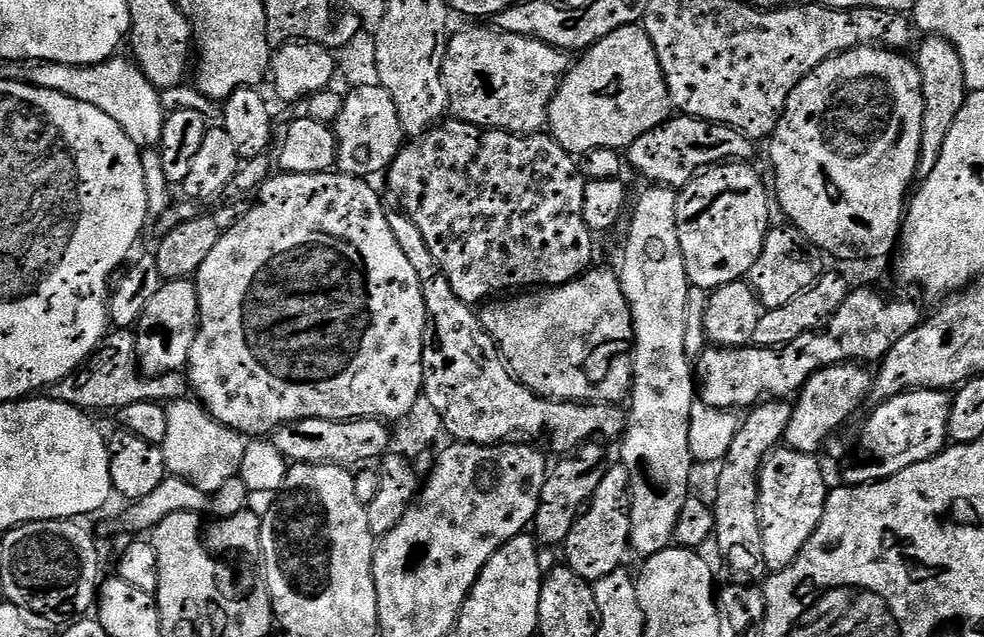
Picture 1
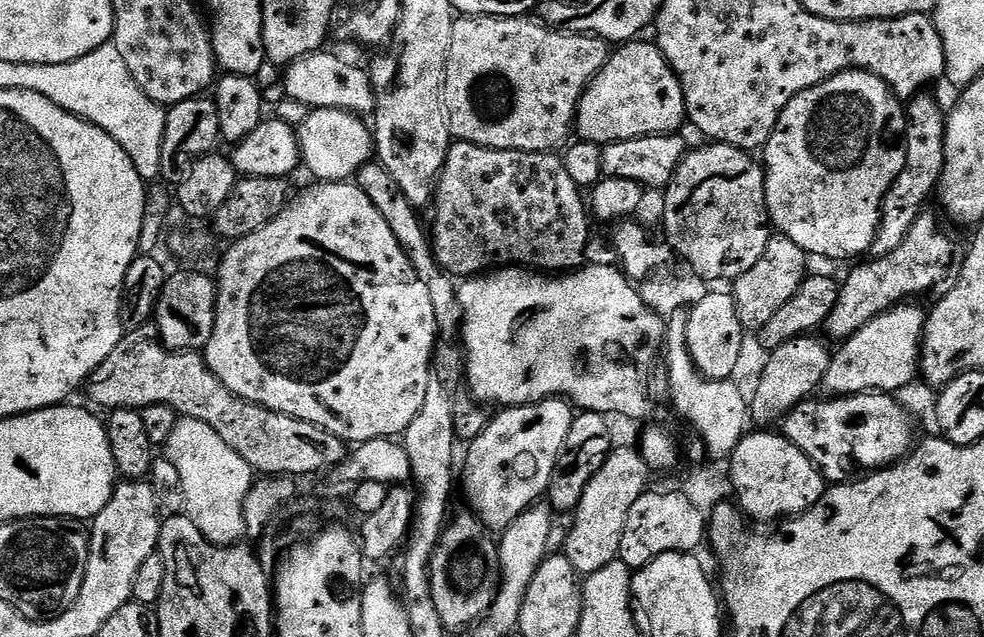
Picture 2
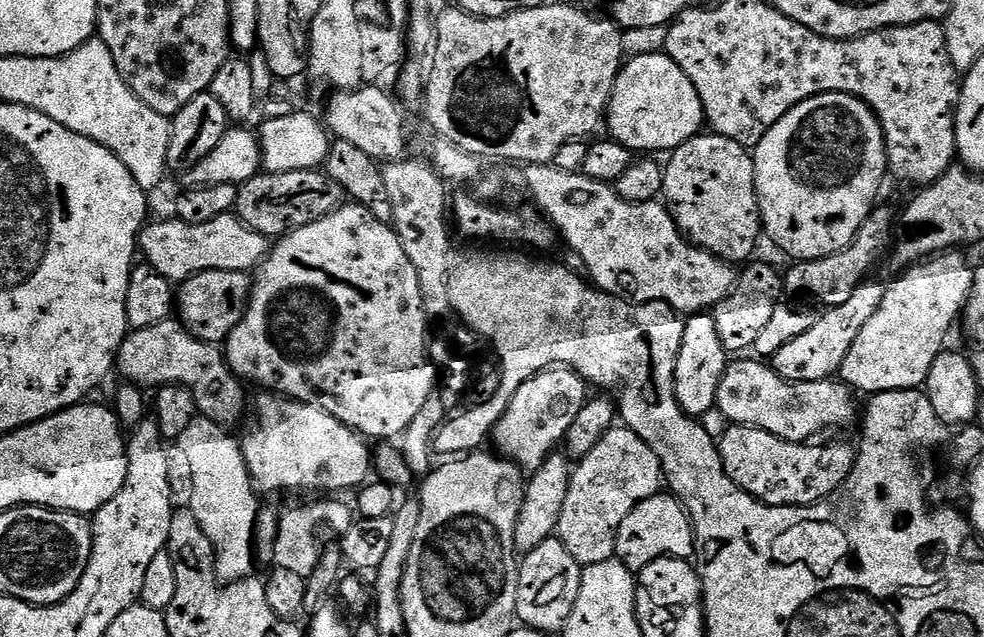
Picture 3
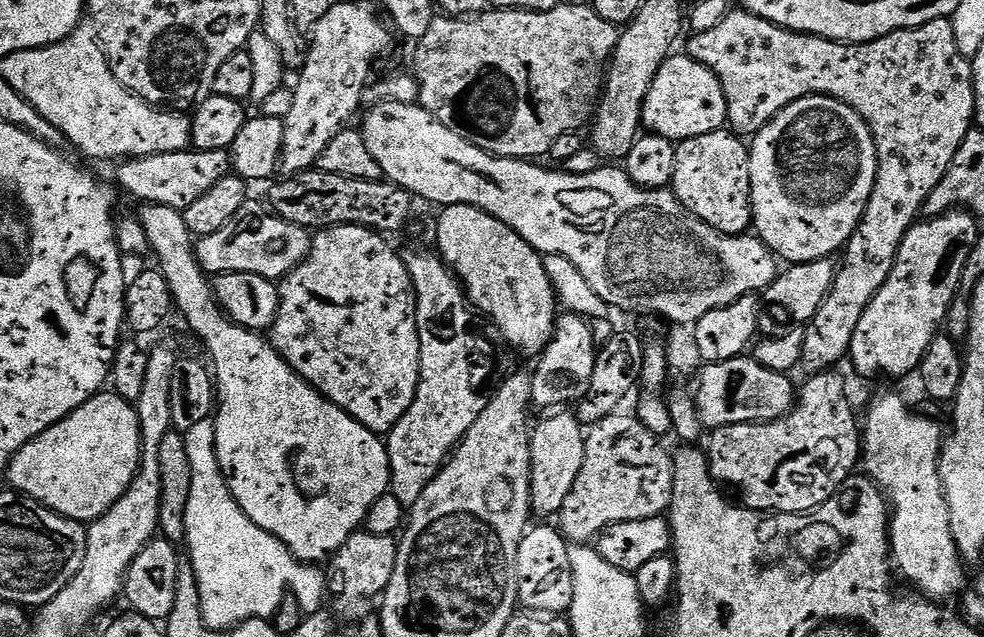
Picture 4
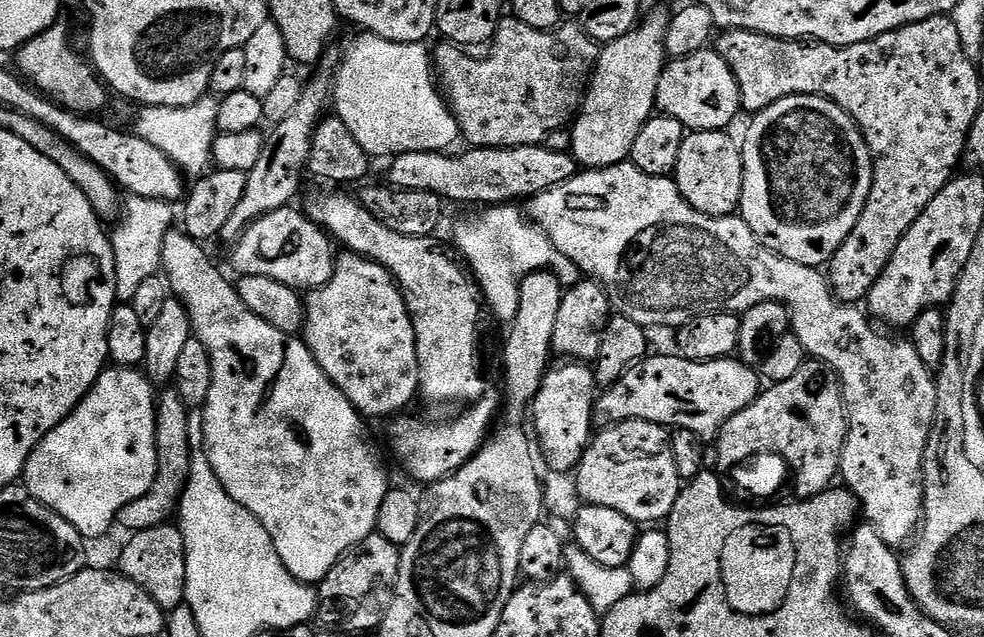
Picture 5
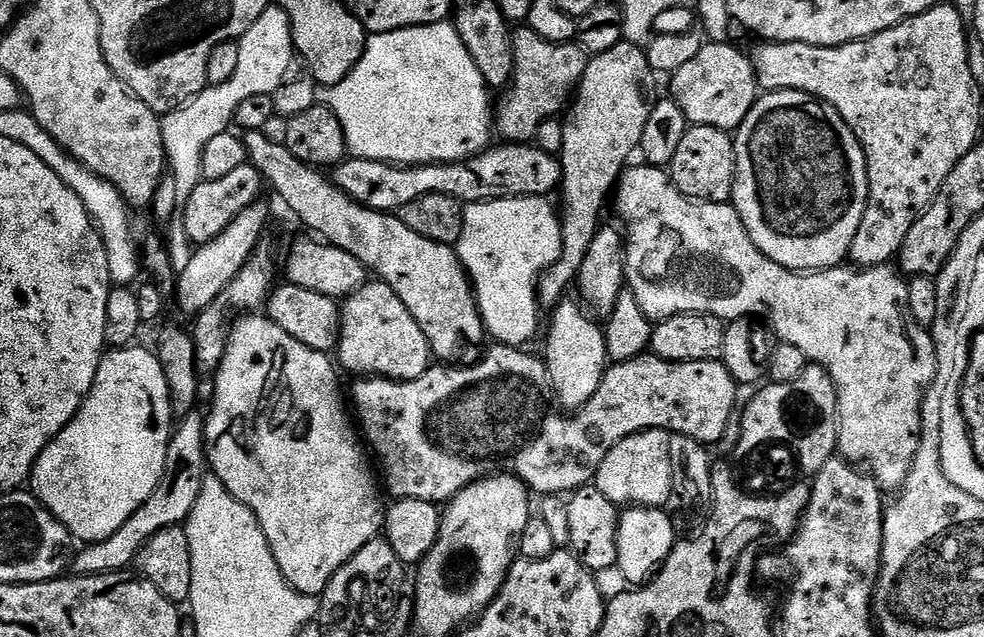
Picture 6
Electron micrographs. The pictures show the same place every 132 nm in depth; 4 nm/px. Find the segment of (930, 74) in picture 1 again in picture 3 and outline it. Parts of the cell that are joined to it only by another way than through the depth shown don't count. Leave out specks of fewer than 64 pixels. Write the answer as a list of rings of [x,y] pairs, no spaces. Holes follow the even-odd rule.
[[[883,206],[873,208],[871,214],[866,218],[866,222],[862,222],[862,226],[850,242],[850,246],[821,260],[793,263],[791,265],[793,268],[784,276],[785,293],[805,292],[806,295],[813,296],[818,303],[824,304],[825,309],[842,306],[842,302],[846,302],[846,298],[850,298],[850,294],[858,285],[865,283],[871,277],[868,275],[871,274],[872,267],[883,258],[884,251],[886,251],[886,256],[894,240],[892,227],[895,229],[897,224],[898,212],[895,212],[894,209],[883,208]]]

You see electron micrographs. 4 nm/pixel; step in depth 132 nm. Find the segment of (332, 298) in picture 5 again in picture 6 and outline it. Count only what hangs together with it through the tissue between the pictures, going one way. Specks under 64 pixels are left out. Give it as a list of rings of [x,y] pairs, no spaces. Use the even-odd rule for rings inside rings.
[[[379,282],[364,284],[343,301],[334,356],[339,367],[353,372],[353,377],[383,376],[385,380],[399,381],[418,378],[428,371],[433,359],[426,334],[422,334],[422,326],[414,322],[414,314],[402,306],[402,298],[398,298],[390,286]]]

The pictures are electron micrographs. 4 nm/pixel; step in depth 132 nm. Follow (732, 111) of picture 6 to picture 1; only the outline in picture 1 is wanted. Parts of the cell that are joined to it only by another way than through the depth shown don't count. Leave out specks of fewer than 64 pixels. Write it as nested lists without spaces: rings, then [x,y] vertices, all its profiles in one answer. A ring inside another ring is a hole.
[[[622,26],[614,34],[606,34],[577,60],[580,61],[569,67],[548,107],[547,127],[562,150],[577,158],[590,150],[627,150],[642,134],[652,132],[673,115],[654,42],[650,42],[643,27]]]

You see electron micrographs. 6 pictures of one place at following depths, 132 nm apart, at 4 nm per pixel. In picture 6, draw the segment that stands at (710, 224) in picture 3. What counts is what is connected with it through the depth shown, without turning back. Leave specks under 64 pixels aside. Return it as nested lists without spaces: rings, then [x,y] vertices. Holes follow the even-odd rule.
[[[697,124],[689,127],[670,165],[672,185],[688,199],[710,204],[726,204],[732,199],[736,177],[736,146],[733,137],[720,128]]]

